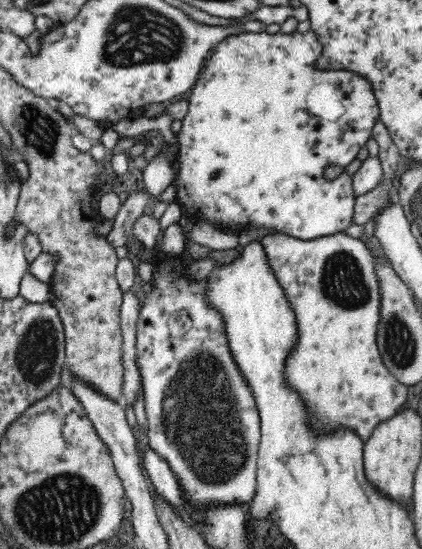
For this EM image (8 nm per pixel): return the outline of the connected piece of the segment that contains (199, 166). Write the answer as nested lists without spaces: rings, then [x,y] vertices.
[[[243,30],[239,34],[231,34],[231,37],[217,43],[215,52],[204,64],[191,90],[189,96],[189,112],[182,119],[182,127],[178,132],[178,164],[179,171],[176,174],[174,186],[176,189],[176,202],[180,206],[183,218],[189,217],[193,224],[197,222],[207,222],[220,231],[231,230],[236,234],[247,231],[250,228],[263,228],[275,230],[279,233],[287,233],[293,238],[311,240],[322,236],[332,235],[343,231],[351,226],[351,216],[353,216],[353,206],[355,195],[351,187],[352,176],[348,172],[343,172],[343,176],[335,180],[327,180],[323,174],[329,164],[337,166],[349,166],[361,148],[365,147],[365,142],[369,140],[375,123],[379,121],[379,108],[373,89],[367,80],[359,74],[349,71],[333,71],[321,67],[320,58],[322,49],[318,43],[317,35],[313,31],[306,33],[291,34],[269,34],[266,30],[261,32],[249,32]]]

